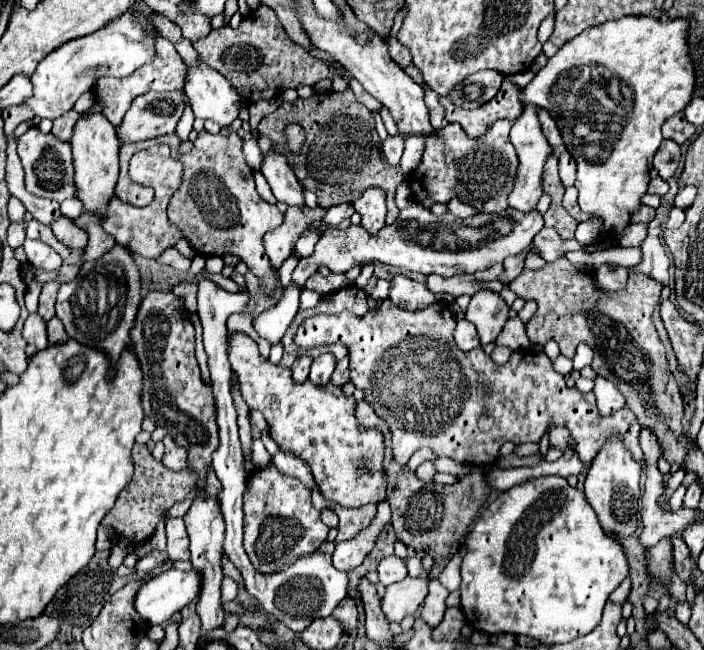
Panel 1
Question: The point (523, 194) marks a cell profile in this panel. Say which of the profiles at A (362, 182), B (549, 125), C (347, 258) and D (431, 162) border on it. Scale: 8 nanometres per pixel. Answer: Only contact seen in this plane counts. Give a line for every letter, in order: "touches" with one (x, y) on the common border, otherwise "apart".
A: apart
B: touches (543, 132)
C: touches (521, 210)
D: touches (517, 164)

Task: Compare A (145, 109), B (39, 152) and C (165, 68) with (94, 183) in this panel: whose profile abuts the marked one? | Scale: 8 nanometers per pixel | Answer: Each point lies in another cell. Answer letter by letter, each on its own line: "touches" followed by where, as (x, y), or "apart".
A: touches (117, 135)
B: touches (73, 169)
C: touches (108, 119)

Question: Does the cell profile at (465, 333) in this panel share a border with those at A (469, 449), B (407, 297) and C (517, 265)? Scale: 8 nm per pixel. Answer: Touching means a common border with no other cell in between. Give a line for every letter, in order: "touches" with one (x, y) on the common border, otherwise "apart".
A: touches (456, 343)
B: apart
C: apart

